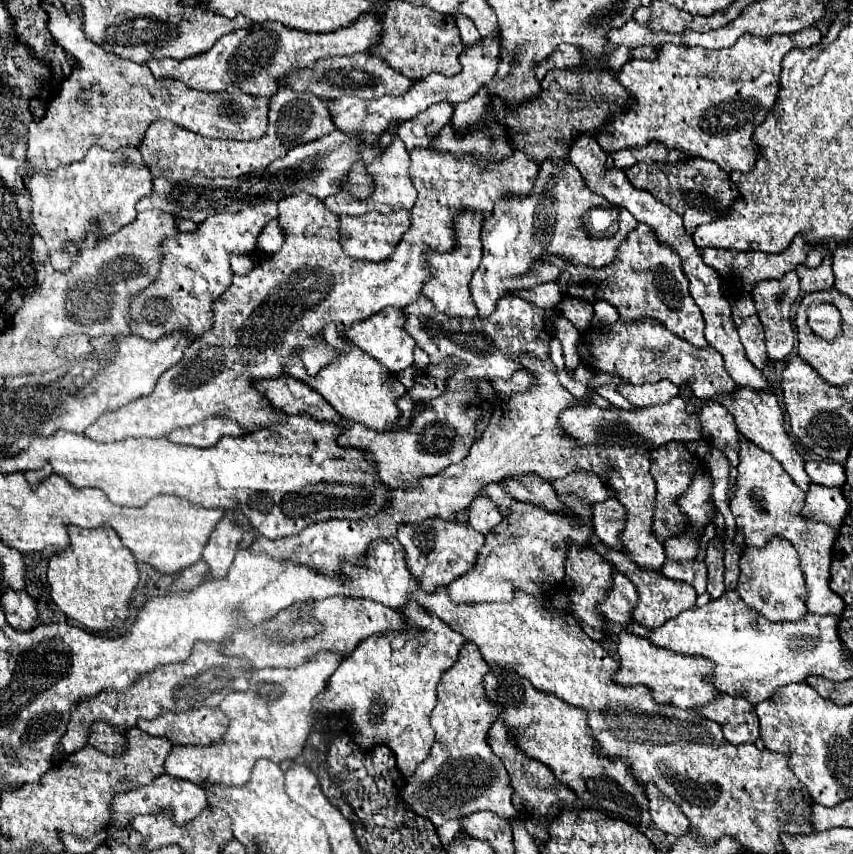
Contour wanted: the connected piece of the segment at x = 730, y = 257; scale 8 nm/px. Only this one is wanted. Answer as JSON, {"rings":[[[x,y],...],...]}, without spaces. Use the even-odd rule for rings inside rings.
{"rings":[[[797,236],[793,240],[793,244],[781,254],[765,254],[763,256],[763,252],[729,252],[729,250],[713,250],[713,248],[709,248],[701,256],[703,256],[703,262],[707,266],[713,266],[727,282],[731,282],[731,284],[739,282],[741,288],[745,292],[749,292],[749,290],[753,290],[753,282],[761,282],[765,278],[781,278],[781,274],[785,274],[785,272],[793,270],[797,264],[801,264],[807,258],[807,246],[805,246],[803,238]]]}

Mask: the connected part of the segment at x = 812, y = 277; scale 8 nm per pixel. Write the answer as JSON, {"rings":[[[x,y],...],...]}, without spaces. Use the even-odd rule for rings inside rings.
{"rings":[[[831,254],[823,260],[823,264],[815,270],[799,266],[797,274],[801,274],[801,292],[821,292],[833,288],[833,270],[831,270]]]}

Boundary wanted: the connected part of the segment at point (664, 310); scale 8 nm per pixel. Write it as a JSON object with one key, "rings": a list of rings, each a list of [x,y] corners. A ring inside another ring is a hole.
{"rings":[[[639,222],[629,232],[629,236],[621,242],[615,260],[609,266],[603,266],[603,268],[573,266],[559,254],[545,254],[541,262],[555,264],[561,268],[561,276],[557,284],[565,296],[581,298],[589,304],[605,300],[617,308],[619,320],[623,324],[651,318],[651,320],[661,322],[669,332],[691,342],[693,346],[699,346],[699,348],[707,346],[703,338],[705,322],[701,318],[701,310],[695,306],[687,290],[689,280],[685,278],[681,260],[673,248],[663,246],[657,240],[653,228],[647,226],[645,222]]]}

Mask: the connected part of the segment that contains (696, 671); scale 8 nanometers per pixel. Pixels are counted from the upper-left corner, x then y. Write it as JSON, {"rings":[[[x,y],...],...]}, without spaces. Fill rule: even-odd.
{"rings":[[[625,630],[619,632],[617,642],[619,652],[619,670],[613,676],[613,682],[621,686],[635,686],[643,684],[651,690],[651,698],[657,704],[669,704],[675,708],[691,708],[697,702],[709,702],[717,690],[709,686],[703,678],[709,672],[709,662],[705,658],[681,658],[679,654],[669,654],[669,650],[657,650],[655,646],[649,646],[649,640],[643,636],[627,634]]]}

